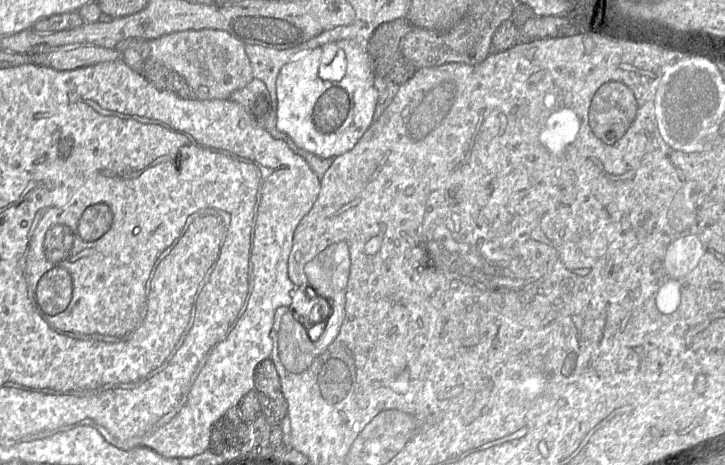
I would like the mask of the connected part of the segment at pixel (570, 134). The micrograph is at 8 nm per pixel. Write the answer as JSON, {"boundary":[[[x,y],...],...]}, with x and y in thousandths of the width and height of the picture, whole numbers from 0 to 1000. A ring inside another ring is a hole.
{"boundary":[[[774,237],[757,252],[745,286],[745,301],[756,327],[763,333],[774,333],[783,310],[794,299],[799,275],[799,254],[786,237]]]}

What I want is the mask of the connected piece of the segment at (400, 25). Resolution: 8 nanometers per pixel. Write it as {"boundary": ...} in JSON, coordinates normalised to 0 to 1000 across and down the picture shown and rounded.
{"boundary":[[[550,39],[519,60],[506,95],[517,163],[526,163],[549,185],[570,163],[574,148],[553,108],[553,88],[568,58],[563,39]]]}

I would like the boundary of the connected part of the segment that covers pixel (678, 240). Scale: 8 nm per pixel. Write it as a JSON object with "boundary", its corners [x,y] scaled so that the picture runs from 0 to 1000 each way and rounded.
{"boundary":[[[954,501],[932,510],[921,529],[917,548],[917,578],[930,600],[939,600],[961,570],[971,540],[966,514]]]}

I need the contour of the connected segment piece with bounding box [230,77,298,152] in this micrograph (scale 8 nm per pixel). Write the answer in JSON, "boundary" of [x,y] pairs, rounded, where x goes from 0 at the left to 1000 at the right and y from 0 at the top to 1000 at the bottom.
{"boundary":[[[349,168],[338,187],[319,202],[317,213],[331,224],[348,258],[378,297],[389,301],[408,327],[411,314],[399,290],[385,282],[382,265],[382,219],[375,219],[367,183]]]}

